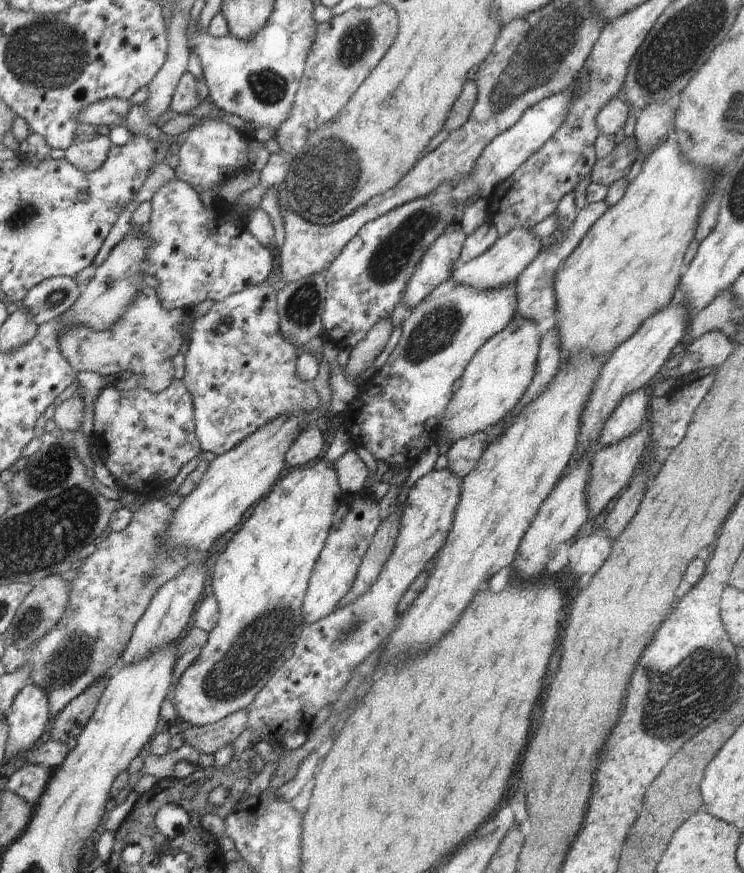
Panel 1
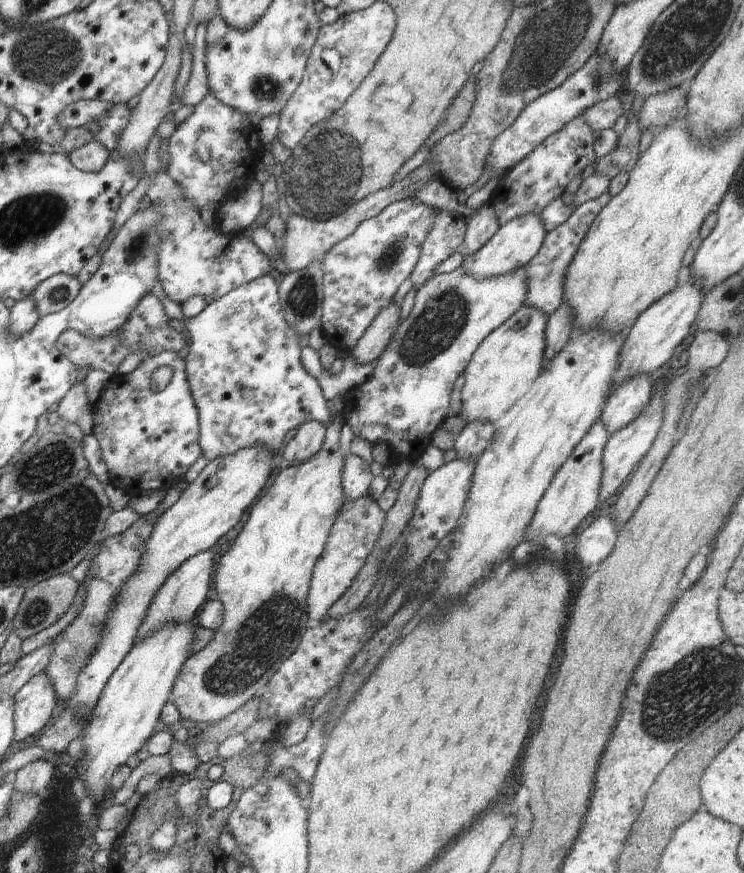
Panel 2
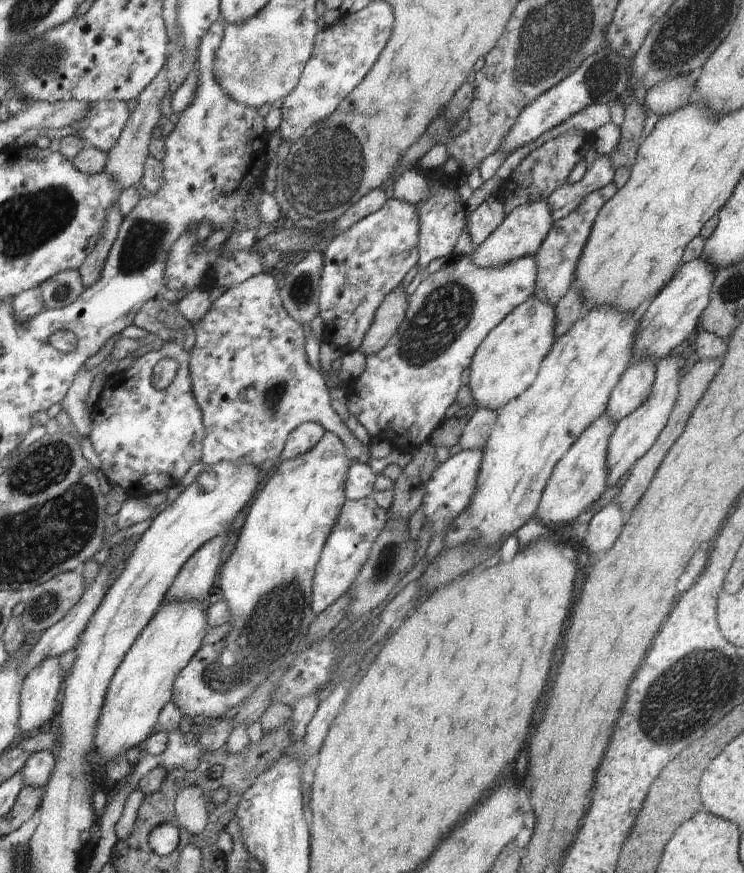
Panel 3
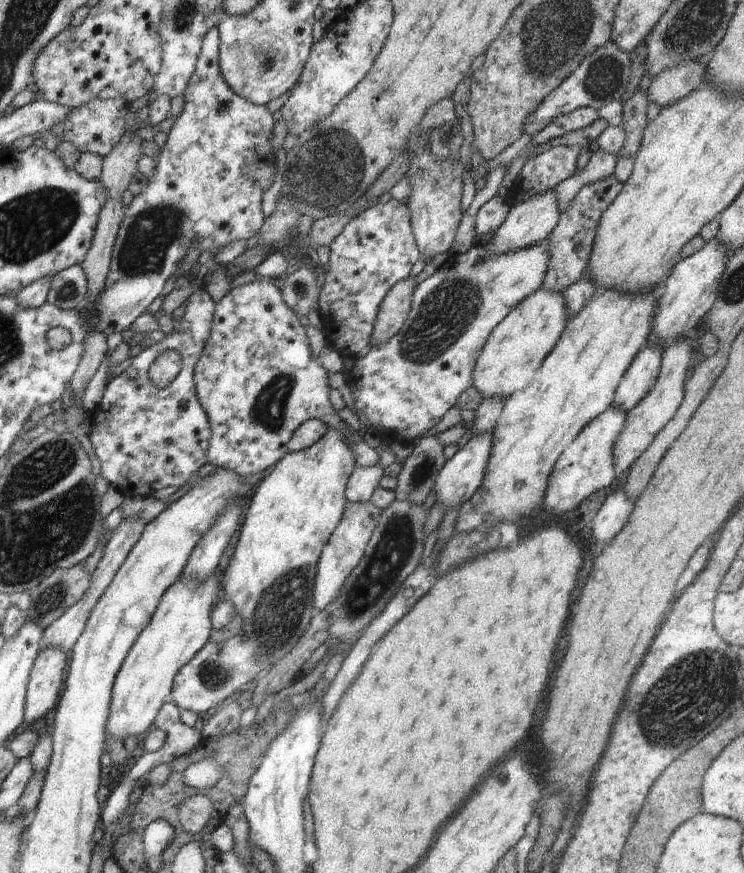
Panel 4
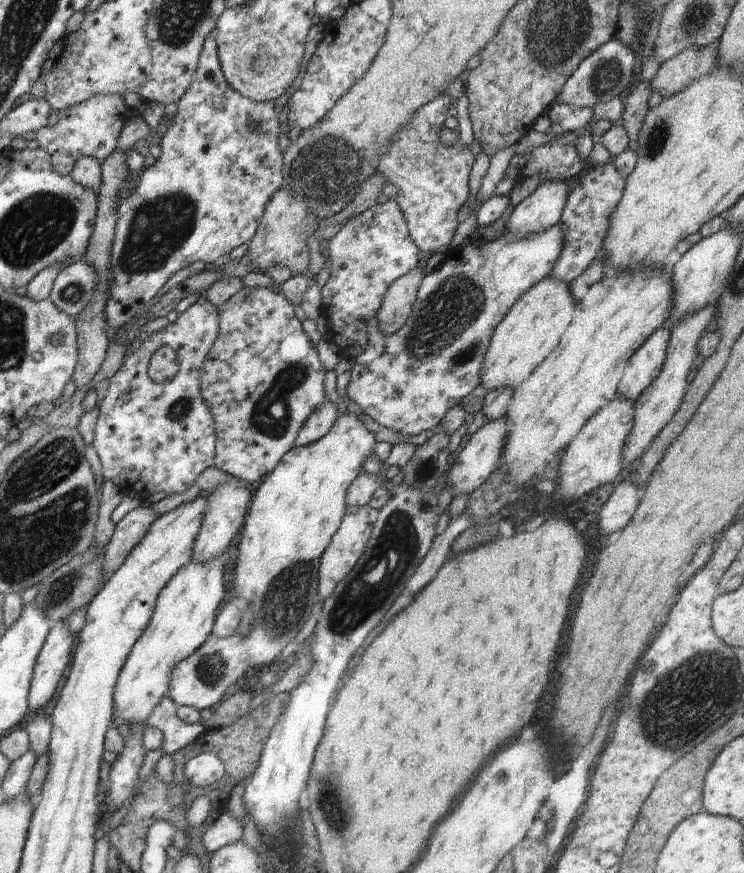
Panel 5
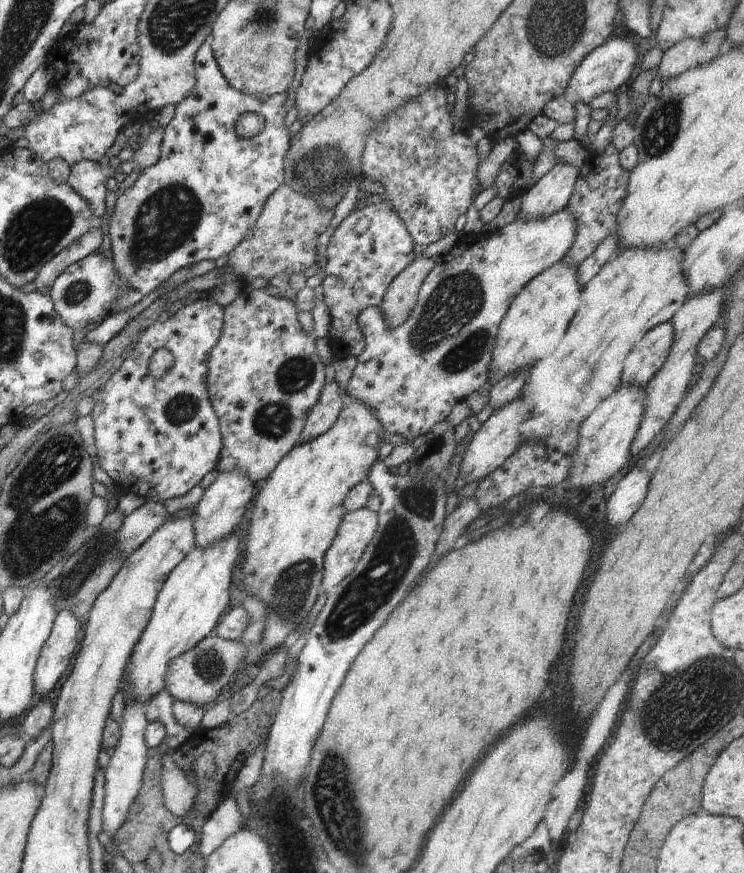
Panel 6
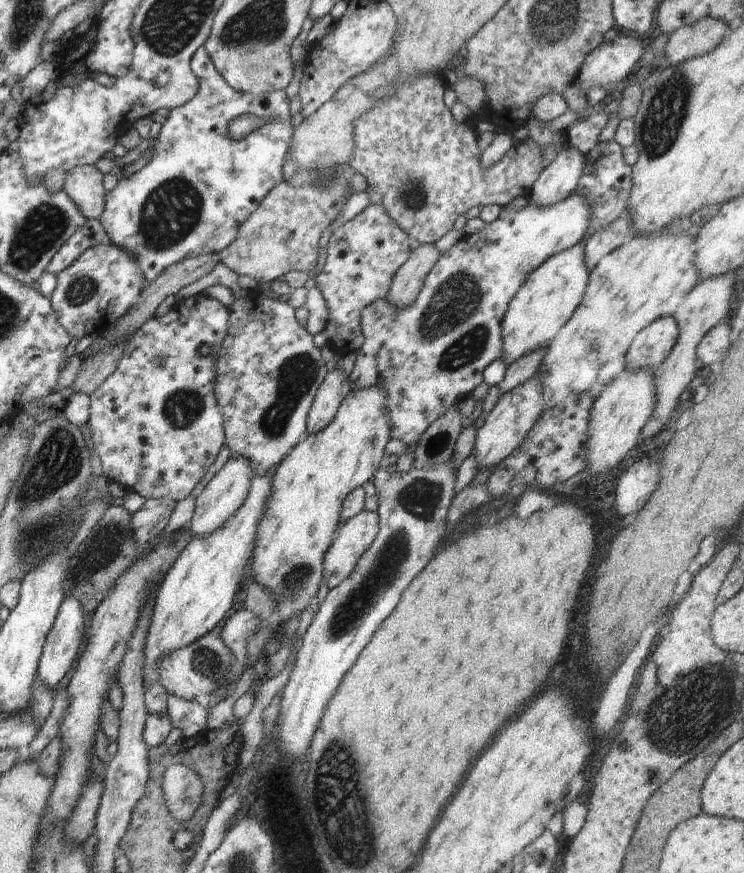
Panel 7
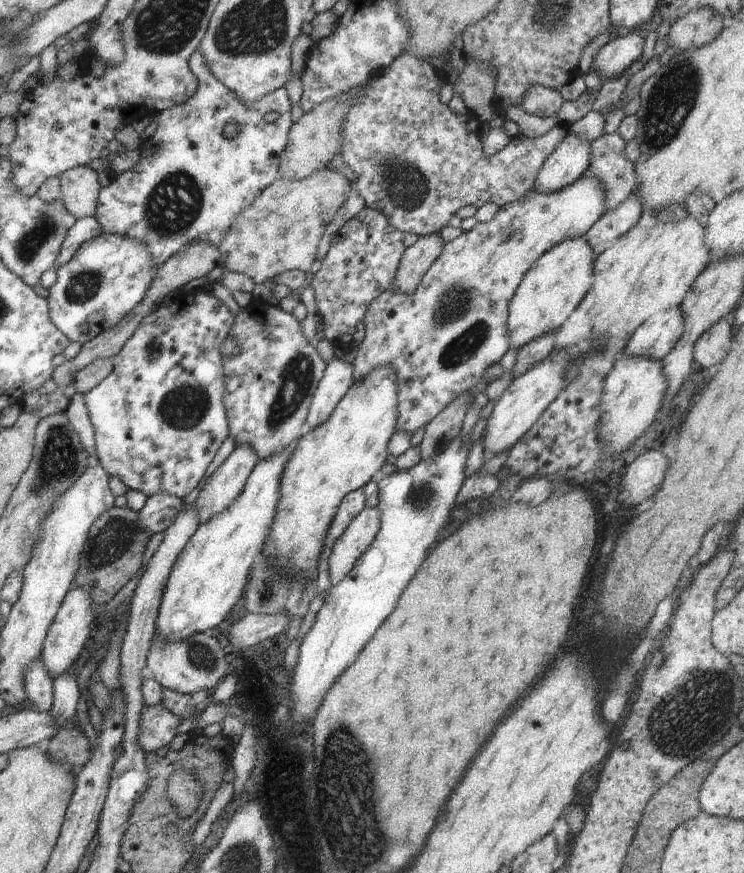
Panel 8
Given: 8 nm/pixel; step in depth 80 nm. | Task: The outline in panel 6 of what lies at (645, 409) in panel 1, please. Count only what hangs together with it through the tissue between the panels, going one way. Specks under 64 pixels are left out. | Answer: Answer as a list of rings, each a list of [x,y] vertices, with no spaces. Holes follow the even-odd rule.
[[[672,321],[650,329],[626,357],[621,384],[645,387],[646,383],[662,368],[668,358],[673,338]]]

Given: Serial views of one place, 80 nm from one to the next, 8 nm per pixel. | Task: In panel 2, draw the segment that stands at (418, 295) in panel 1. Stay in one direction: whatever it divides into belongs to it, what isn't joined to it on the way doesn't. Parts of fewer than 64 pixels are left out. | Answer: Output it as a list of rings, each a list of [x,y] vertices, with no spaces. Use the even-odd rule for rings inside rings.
[[[435,210],[433,227],[421,246],[419,261],[409,276],[417,290],[426,284],[435,274],[434,270],[446,258],[450,258],[463,243],[467,229],[467,220],[458,212],[449,213]]]

